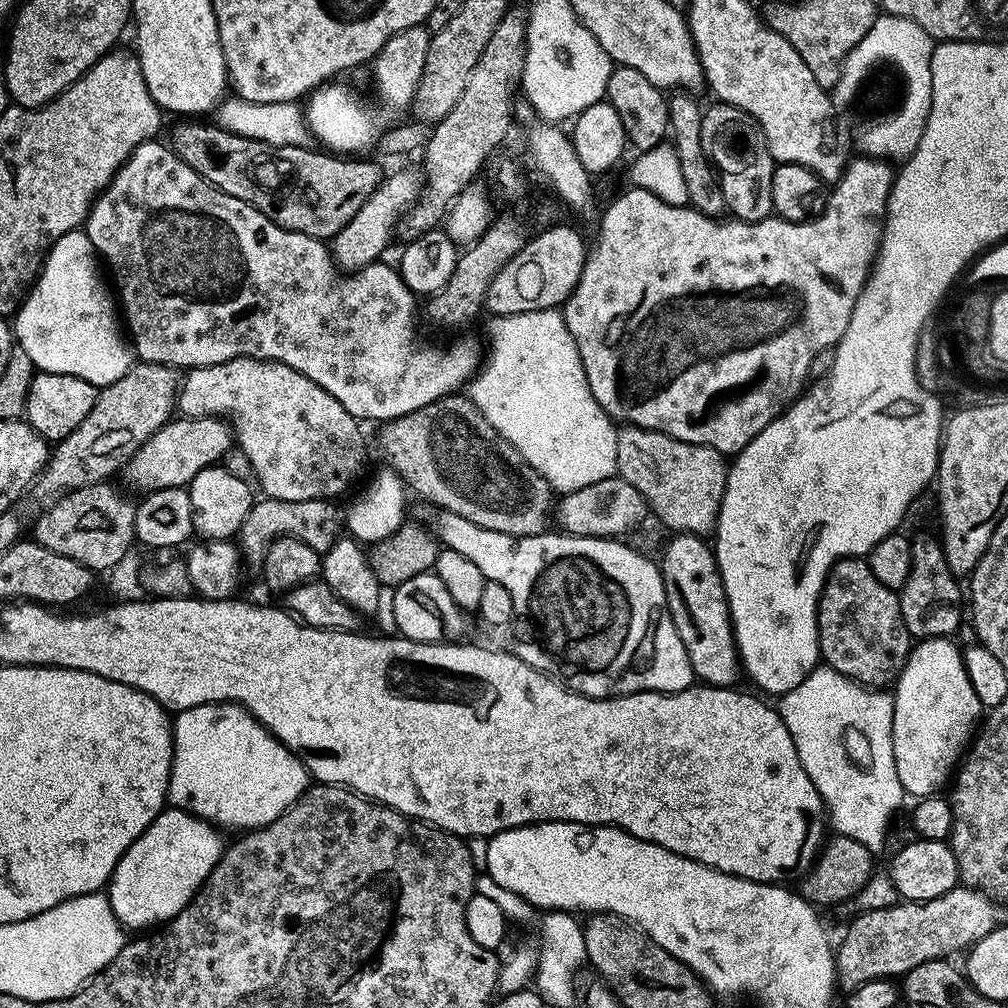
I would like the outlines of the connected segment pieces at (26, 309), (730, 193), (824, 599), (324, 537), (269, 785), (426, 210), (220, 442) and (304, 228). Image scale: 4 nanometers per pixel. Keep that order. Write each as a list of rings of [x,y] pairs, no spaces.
[[[87,231],[62,234],[62,238],[58,238],[58,242],[48,249],[40,275],[14,316],[14,336],[18,347],[30,354],[30,362],[37,370],[50,374],[70,374],[74,378],[103,386],[113,384],[132,369],[134,352],[122,331],[117,301],[106,280],[104,285],[99,267],[98,253],[92,247]]]
[[[712,102],[712,105],[707,105],[702,118],[702,146],[720,174],[724,207],[735,219],[758,222],[773,215],[774,161],[764,136],[760,133],[760,125],[749,112],[723,102]]]
[[[845,558],[832,565],[828,577],[824,579],[824,589],[820,591],[820,604],[816,607],[816,625],[820,635],[823,663],[835,672],[840,672],[848,679],[873,690],[883,689],[896,680],[907,662],[908,653],[914,647],[908,627],[900,618],[899,595],[893,589],[882,586],[878,578],[874,578],[868,561],[864,558]]]
[[[267,498],[257,499],[252,505],[250,514],[246,514],[244,525],[240,527],[239,543],[245,553],[257,552],[260,554],[279,536],[296,536],[302,542],[310,545],[316,552],[323,554],[328,551],[328,547],[338,539],[342,532],[342,512],[341,509],[339,512],[334,505],[335,503],[327,500],[282,502]]]
[[[199,704],[196,708],[186,708],[175,717],[172,728],[172,773],[168,779],[167,803],[174,808],[183,808],[186,812],[191,812],[193,816],[199,816],[201,820],[208,821],[213,826],[224,828],[240,828],[243,824],[252,824],[253,829],[262,828],[264,825],[274,822],[281,816],[294,801],[296,801],[308,787],[310,787],[310,777],[304,763],[293,749],[286,744],[281,744],[263,724],[260,724],[239,704]]]
[[[509,7],[508,12],[498,22],[478,66],[466,81],[454,110],[446,114],[434,126],[433,137],[422,149],[422,191],[418,199],[401,215],[396,223],[395,235],[401,241],[416,240],[427,232],[439,229],[465,187],[477,179],[480,167],[488,160],[488,155],[508,136],[508,127],[514,124],[514,104],[512,100],[512,79],[524,70],[524,49],[528,39],[528,18],[525,9]]]
[[[216,414],[176,419],[162,425],[124,465],[122,477],[134,491],[149,494],[162,488],[184,488],[192,483],[201,468],[211,468],[223,461],[234,448],[234,428],[227,419]]]
[[[180,124],[172,132],[170,147],[186,166],[190,166],[206,182],[213,184],[218,190],[230,194],[230,198],[238,198],[246,202],[246,206],[254,206],[270,222],[282,226],[291,232],[313,236],[319,240],[328,242],[337,236],[358,214],[358,210],[374,194],[374,190],[380,187],[384,181],[386,172],[372,160],[360,160],[364,158],[345,158],[340,154],[333,154],[328,150],[314,152],[313,147],[300,147],[298,145],[270,145],[254,138],[242,137],[230,132],[218,125],[211,124]]]

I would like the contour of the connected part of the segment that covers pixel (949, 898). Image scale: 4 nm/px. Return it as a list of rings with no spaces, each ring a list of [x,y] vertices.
[[[957,886],[950,889],[944,896],[933,900],[921,900],[919,902],[896,902],[889,908],[872,908],[864,912],[844,932],[840,940],[840,949],[836,952],[836,969],[834,975],[836,983],[844,990],[851,990],[868,983],[871,980],[885,978],[900,978],[905,972],[922,968],[928,960],[938,960],[951,957],[951,952],[959,948],[971,949],[986,934],[997,927],[1000,912],[991,896],[984,892],[977,892],[975,888]]]

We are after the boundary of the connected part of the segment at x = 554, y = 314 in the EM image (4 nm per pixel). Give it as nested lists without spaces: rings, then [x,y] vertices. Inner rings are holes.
[[[559,311],[527,312],[513,316],[497,316],[491,321],[488,332],[492,335],[492,361],[485,363],[471,381],[470,398],[478,410],[518,450],[518,454],[557,493],[582,490],[602,478],[617,475],[617,425],[611,416],[598,406],[586,382],[584,364],[574,338]]]

